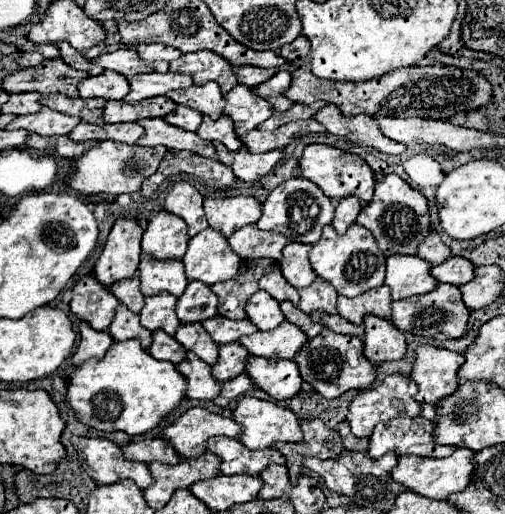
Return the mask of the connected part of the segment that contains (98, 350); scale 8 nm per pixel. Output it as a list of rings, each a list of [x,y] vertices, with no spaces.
[[[80,322],[80,344],[76,346],[72,354],[74,366],[90,360],[90,358],[102,358],[106,350],[112,346],[112,338],[108,332],[98,332],[90,328],[86,322]]]

